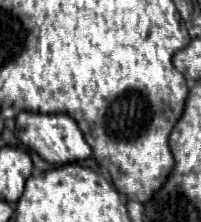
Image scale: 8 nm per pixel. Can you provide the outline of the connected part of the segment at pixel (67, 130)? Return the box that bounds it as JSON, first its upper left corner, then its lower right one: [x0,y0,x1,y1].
[16,112,92,164]

